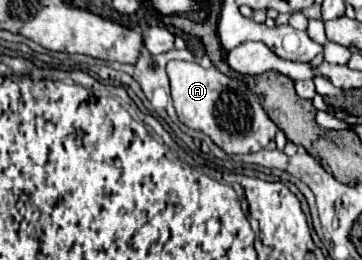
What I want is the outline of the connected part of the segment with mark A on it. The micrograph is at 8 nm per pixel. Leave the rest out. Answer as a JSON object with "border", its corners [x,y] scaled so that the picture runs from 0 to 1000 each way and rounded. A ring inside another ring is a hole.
{"border":[[[467,235],[461,288],[494,465],[522,496],[583,527],[588,550],[627,596],[721,581],[760,527],[765,481],[738,450],[710,365],[671,312],[616,288],[594,258],[561,265],[555,250],[522,235]]]}

